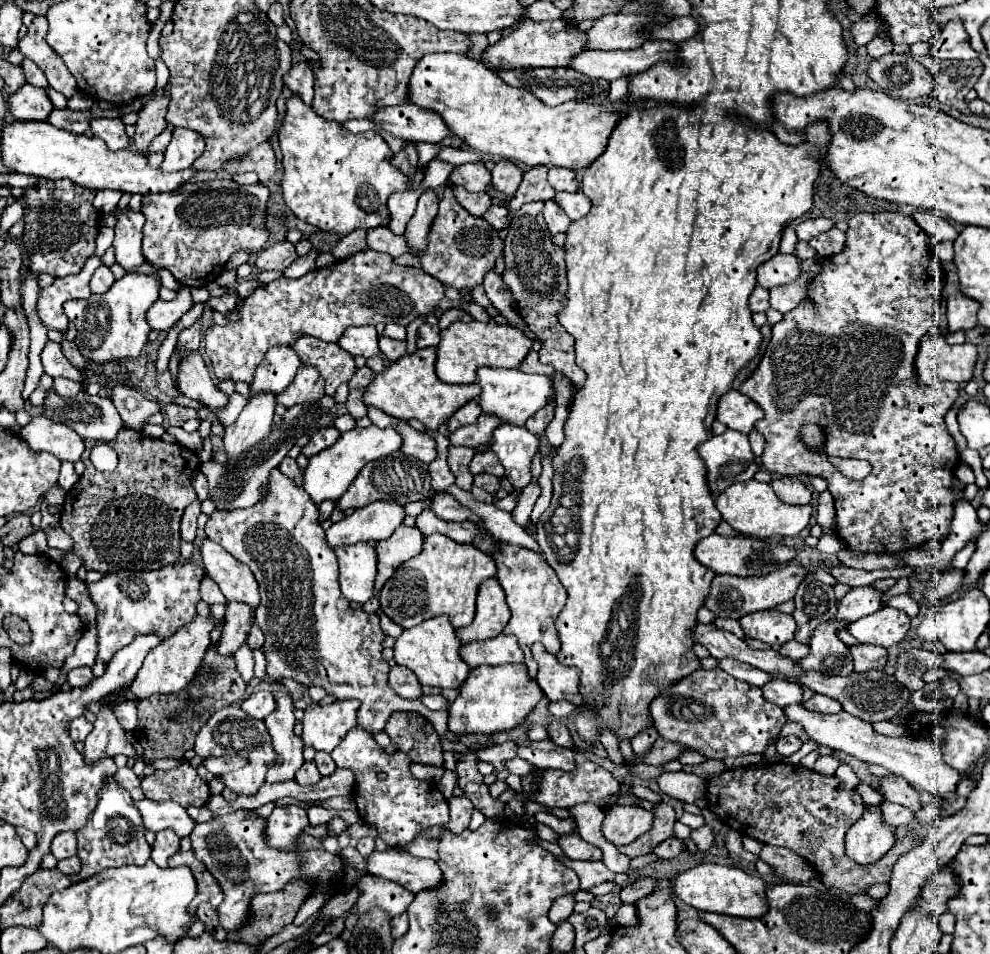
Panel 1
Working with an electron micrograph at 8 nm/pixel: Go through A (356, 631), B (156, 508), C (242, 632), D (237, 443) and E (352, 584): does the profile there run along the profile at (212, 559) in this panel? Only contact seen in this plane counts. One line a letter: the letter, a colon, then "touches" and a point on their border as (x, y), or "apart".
A: touches (242, 562)
B: apart
C: touches (242, 601)
D: apart
E: apart

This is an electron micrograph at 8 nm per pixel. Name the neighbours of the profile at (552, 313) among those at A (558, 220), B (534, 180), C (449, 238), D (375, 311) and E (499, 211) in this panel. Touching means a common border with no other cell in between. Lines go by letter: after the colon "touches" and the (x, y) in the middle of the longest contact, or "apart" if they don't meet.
A: touches (545, 220)
B: touches (526, 204)
C: touches (503, 244)
D: apart
E: touches (509, 222)

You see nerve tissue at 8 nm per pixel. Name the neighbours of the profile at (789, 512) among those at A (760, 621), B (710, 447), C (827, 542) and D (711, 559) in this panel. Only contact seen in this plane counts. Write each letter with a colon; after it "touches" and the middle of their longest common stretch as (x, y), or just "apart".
A: apart
B: touches (732, 485)
C: apart
D: touches (756, 537)

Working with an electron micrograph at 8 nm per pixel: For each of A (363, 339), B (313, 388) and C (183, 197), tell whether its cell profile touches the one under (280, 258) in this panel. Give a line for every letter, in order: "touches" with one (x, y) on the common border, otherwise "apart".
A: apart
B: apart
C: touches (260, 251)

